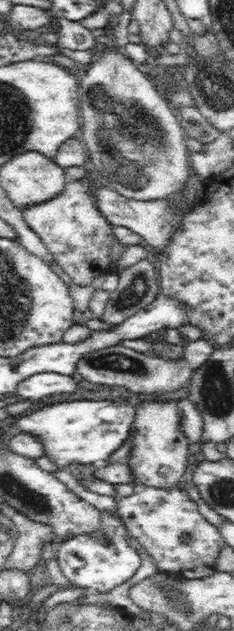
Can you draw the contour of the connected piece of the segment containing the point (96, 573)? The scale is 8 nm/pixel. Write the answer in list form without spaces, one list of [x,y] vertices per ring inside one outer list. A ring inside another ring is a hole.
[[[103,512],[102,526],[92,535],[70,537],[56,546],[56,558],[64,576],[75,586],[94,588],[100,592],[108,592],[118,584],[130,580],[140,568],[140,556],[128,546],[124,520],[114,517],[110,512]]]

